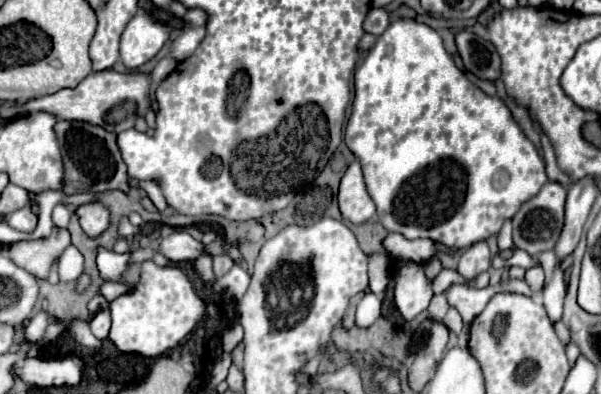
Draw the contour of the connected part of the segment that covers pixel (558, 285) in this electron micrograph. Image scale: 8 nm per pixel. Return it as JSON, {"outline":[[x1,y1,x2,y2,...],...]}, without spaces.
{"outline":[[557,269,551,283,543,289,543,305,545,305,551,321,561,319,563,297,565,297,565,279,563,279,563,271]]}

